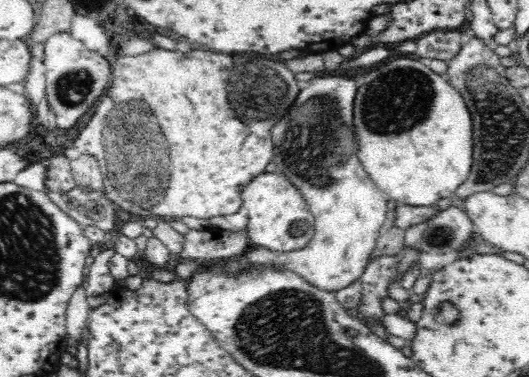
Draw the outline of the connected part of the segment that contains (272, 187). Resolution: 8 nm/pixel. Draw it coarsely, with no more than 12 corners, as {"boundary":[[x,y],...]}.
{"boundary":[[264,172],[242,192],[246,233],[292,252],[314,236],[314,215],[282,174]]}

